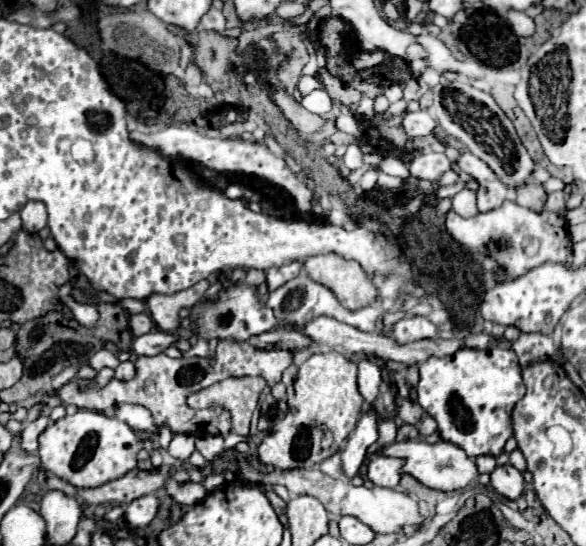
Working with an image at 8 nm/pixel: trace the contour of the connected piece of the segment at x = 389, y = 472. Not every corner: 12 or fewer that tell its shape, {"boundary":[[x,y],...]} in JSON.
{"boundary":[[376,455],[368,479],[380,487],[398,487],[406,461]]}

